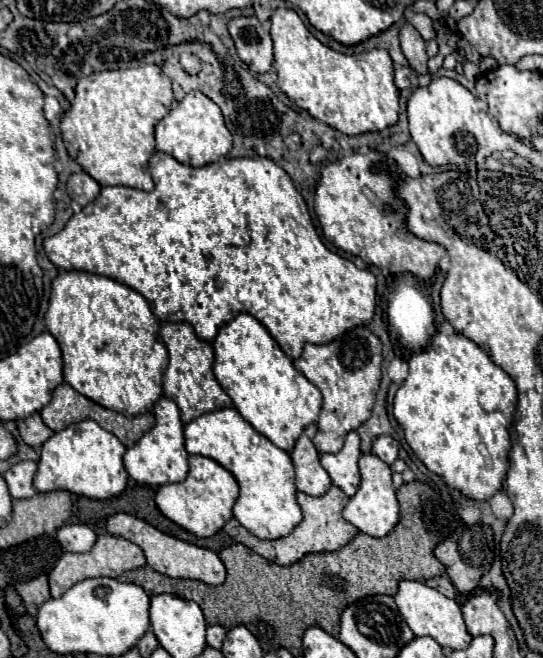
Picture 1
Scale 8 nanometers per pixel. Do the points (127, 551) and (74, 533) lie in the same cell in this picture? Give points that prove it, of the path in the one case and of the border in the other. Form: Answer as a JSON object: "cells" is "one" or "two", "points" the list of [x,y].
{"cells":"two","points":[[63,551],[73,553],[84,553],[92,551],[92,548],[94,547],[94,544],[96,543],[98,536]]}

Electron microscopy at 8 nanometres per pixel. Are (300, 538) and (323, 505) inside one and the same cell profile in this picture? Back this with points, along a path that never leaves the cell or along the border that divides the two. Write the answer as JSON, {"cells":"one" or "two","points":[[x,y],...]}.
{"cells":"one","points":[[318,522]]}

